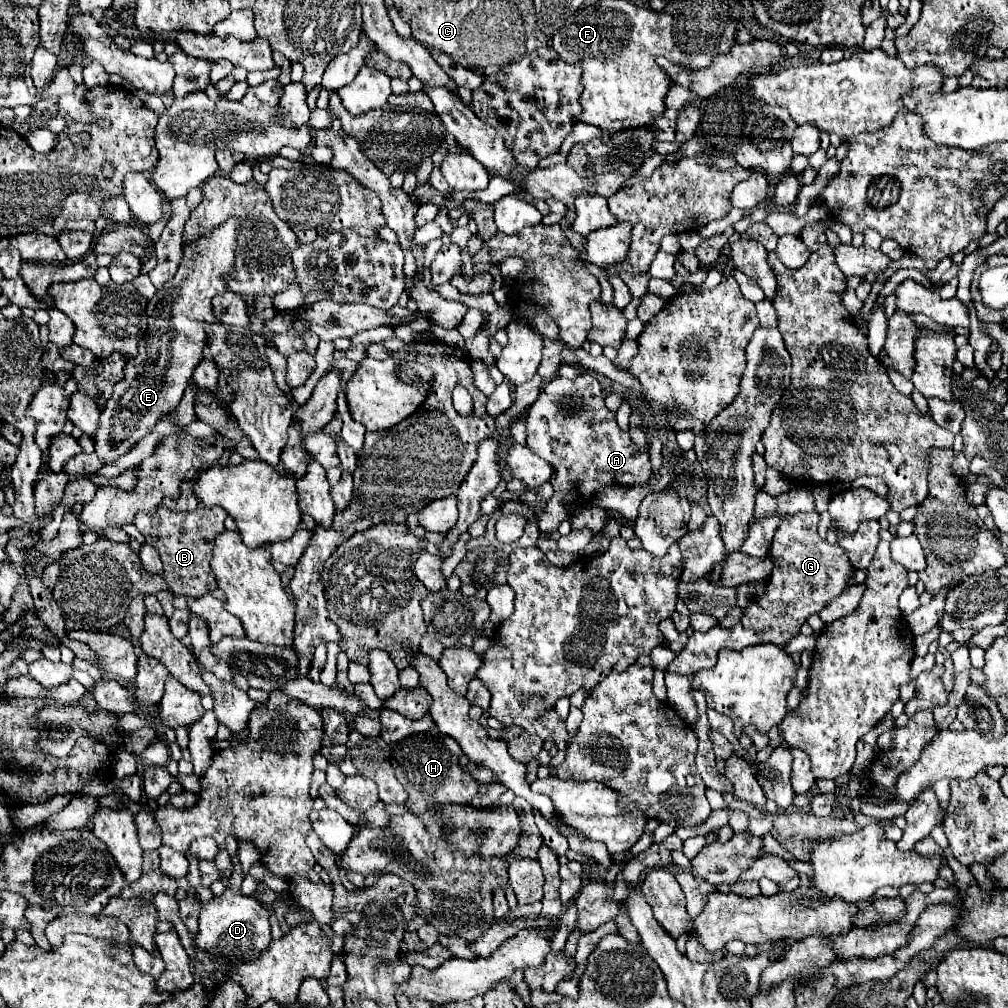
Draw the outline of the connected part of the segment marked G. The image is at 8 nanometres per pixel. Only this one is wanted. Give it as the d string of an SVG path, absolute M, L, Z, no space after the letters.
M816 512L784 516L778 522L768 552L774 560L774 568L772 574L764 580L764 594L750 598L746 608L742 608L740 622L732 628L714 626L708 632L694 632L688 638L686 648L676 654L676 660L668 666L668 670L692 678L698 670L708 670L716 666L718 652L724 648L744 650L748 646L766 642L786 646L790 638L800 634L800 626L808 620L808 616L818 614L824 604L840 596L842 590L848 586L846 582L852 574L852 566L838 544L828 544L824 538L820 538L819 521L820 514Z

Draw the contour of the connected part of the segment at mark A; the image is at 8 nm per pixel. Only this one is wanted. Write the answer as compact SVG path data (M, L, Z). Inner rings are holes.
M582 372L576 380L560 376L550 380L540 392L540 398L530 406L526 422L526 446L554 468L550 478L554 488L552 498L546 500L542 508L526 502L526 506L536 514L540 532L556 530L560 522L568 520L572 506L590 502L604 486L632 486L634 482L644 482L644 478L652 474L648 448L636 448L630 434L620 430L616 424L616 412L606 408L602 388L588 372Z

